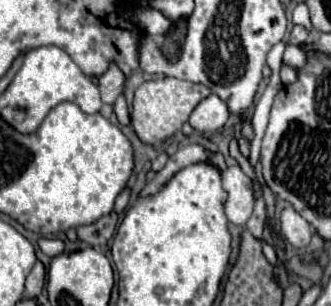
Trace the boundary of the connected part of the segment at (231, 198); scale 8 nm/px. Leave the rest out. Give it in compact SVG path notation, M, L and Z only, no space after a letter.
M227 166L223 170L223 188L227 192L225 214L229 222L237 226L245 226L255 204L251 178L245 176L239 166Z

